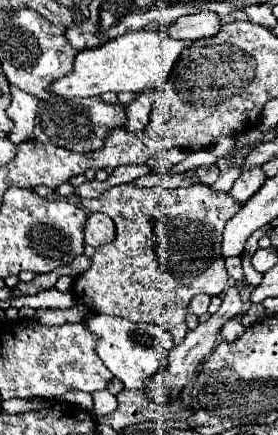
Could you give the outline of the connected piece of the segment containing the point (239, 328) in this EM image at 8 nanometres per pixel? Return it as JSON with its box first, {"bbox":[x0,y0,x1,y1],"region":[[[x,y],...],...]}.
{"bbox":[221,319,245,341],"region":[[[231,319],[231,321],[227,321],[227,323],[221,327],[221,339],[223,339],[223,341],[233,341],[233,339],[241,337],[243,331],[245,331],[245,327],[243,327],[239,321]]]}

